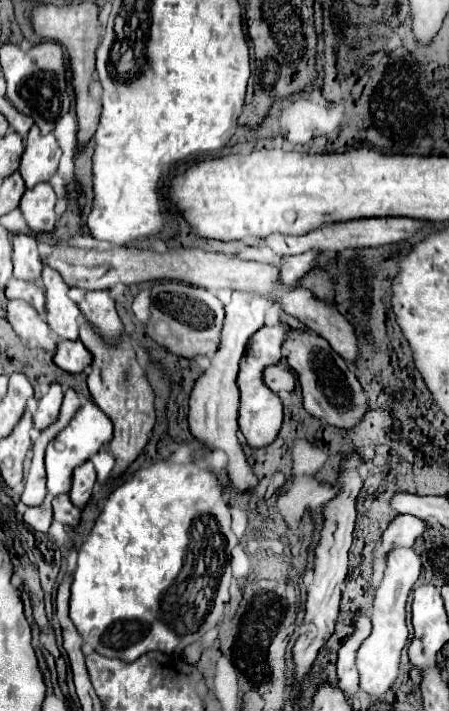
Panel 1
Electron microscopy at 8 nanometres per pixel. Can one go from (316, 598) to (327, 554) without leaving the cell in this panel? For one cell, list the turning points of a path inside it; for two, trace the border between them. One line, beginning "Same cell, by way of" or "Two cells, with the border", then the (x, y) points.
Same cell, by way of (327, 576)

